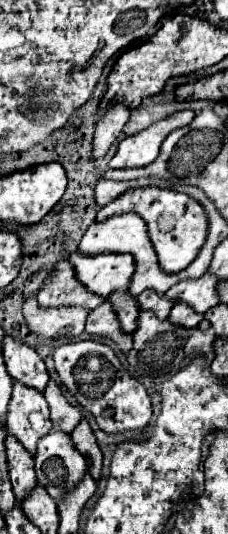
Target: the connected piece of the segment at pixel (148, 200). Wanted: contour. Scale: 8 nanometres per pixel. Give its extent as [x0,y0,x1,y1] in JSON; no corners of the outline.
[95,188,207,274]

